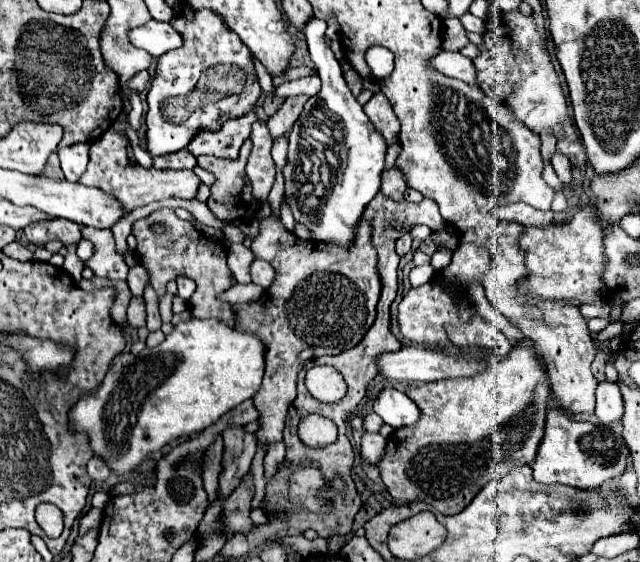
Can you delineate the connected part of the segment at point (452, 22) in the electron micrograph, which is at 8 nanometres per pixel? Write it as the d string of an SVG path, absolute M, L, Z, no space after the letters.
M446 19L444 21L444 43L442 43L442 49L460 51L464 45L468 45L466 29L460 25L458 19Z

